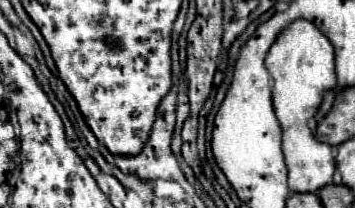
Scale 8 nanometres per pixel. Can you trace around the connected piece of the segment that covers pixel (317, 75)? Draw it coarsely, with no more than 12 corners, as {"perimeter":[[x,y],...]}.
{"perimeter":[[309,20],[271,46],[289,190],[333,182],[309,122],[335,86],[333,46]]}

